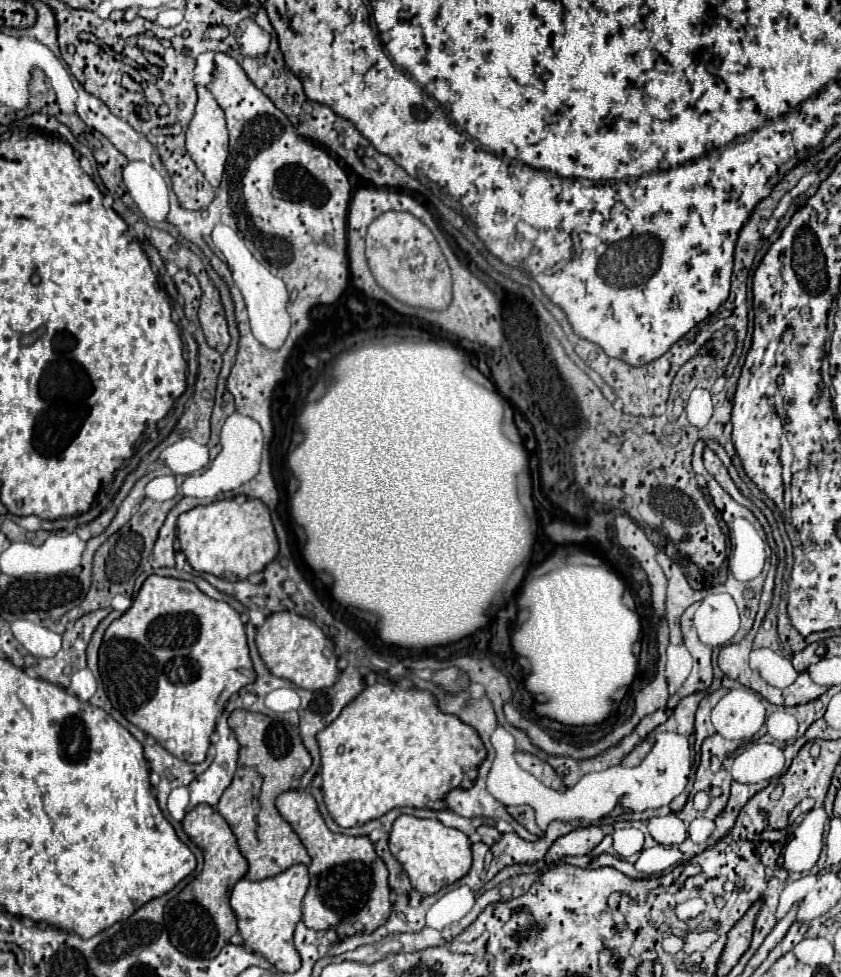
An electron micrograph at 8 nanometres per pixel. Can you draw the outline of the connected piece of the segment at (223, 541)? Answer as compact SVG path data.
M223 499L205 507L195 507L179 515L177 537L181 551L195 571L211 573L227 581L247 579L263 571L279 551L269 509L259 499L247 499L245 503Z

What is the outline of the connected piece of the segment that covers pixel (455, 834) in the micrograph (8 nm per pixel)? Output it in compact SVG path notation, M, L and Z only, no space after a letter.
M399 815L389 833L389 849L403 865L411 885L421 895L433 895L439 889L453 885L465 877L471 869L471 843L469 837L459 831L445 827L437 819L419 819L413 815Z

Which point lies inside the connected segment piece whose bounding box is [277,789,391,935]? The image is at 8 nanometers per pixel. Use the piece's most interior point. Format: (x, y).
(349, 884)

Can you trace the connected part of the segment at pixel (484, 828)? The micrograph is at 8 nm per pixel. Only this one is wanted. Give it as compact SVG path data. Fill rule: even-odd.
M481 825L477 829L477 833L481 835L481 841L487 843L487 845L495 845L499 841L499 837L501 837L501 833L495 827L491 827L491 825Z

